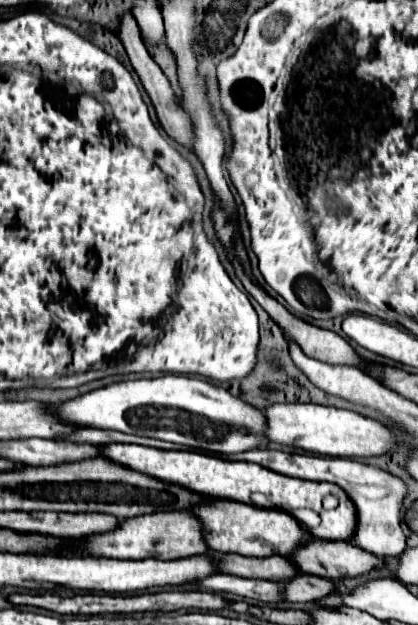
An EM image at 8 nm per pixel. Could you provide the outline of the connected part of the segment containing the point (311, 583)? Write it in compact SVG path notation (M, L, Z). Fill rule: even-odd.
M298 574L294 580L284 584L286 600L290 602L318 602L324 596L332 594L336 590L332 580L312 576L312 574Z

